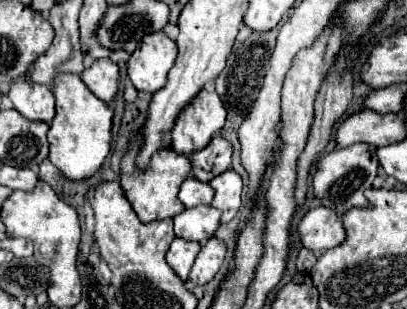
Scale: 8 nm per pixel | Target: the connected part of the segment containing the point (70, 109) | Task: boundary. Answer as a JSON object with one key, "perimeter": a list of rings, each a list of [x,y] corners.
{"perimeter":[[[77,74],[53,78],[51,92],[55,96],[55,118],[49,128],[49,160],[71,180],[83,180],[95,174],[111,148],[111,116],[113,110],[83,84]]]}

